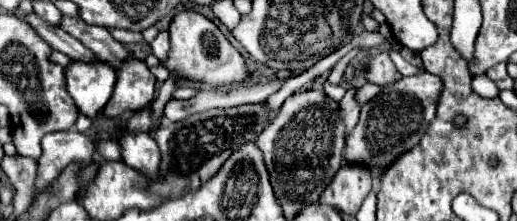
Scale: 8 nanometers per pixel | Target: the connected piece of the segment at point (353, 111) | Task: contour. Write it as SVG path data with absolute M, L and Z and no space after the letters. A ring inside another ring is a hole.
M353 87L353 89L349 89L347 93L345 93L345 97L341 99L341 109L343 109L343 121L345 121L345 129L347 129L347 133L355 127L355 123L357 123L357 119L359 119L359 111L361 111L361 105L359 105L359 101L355 99L355 93L357 93L357 87Z

